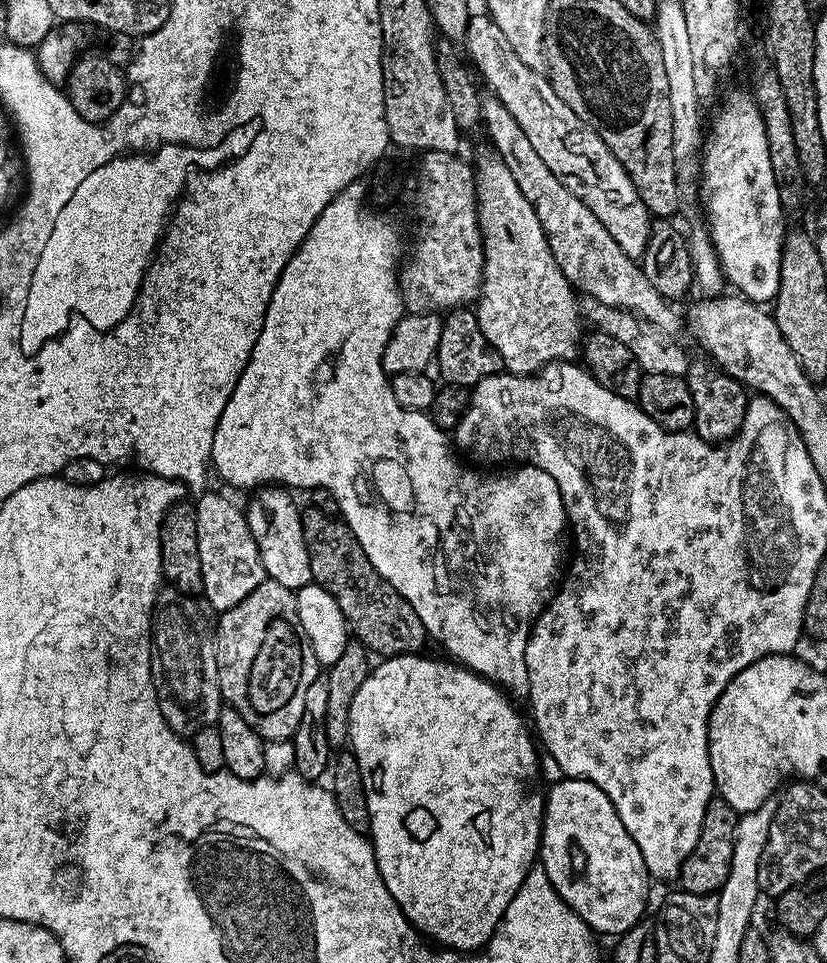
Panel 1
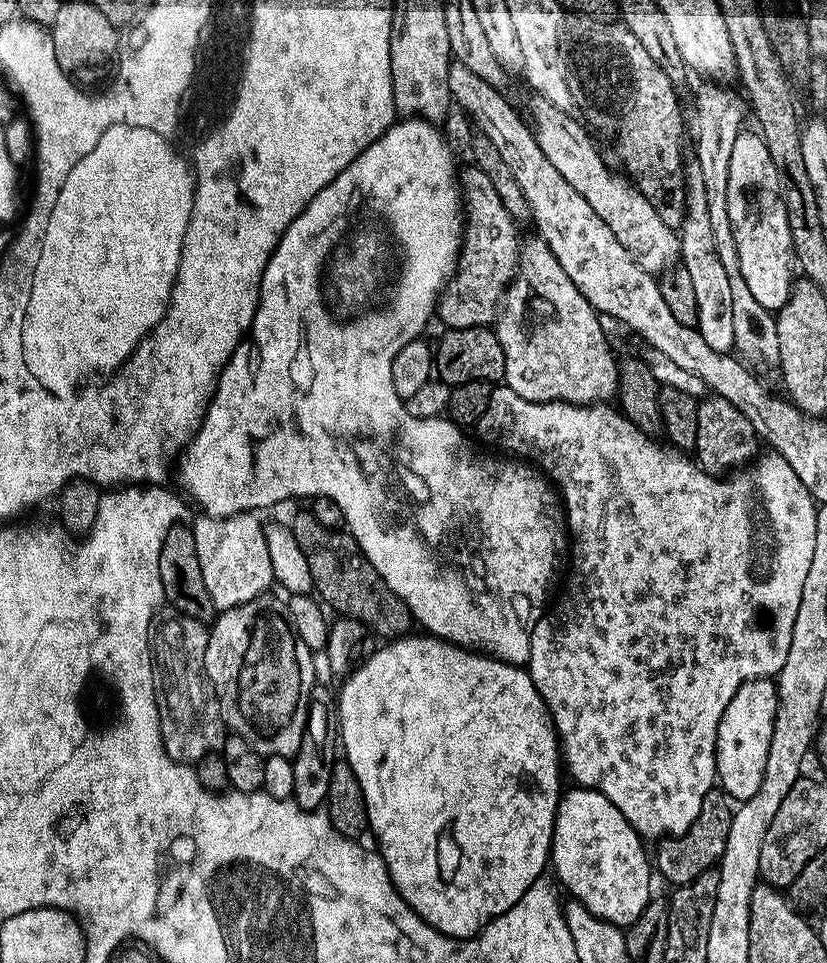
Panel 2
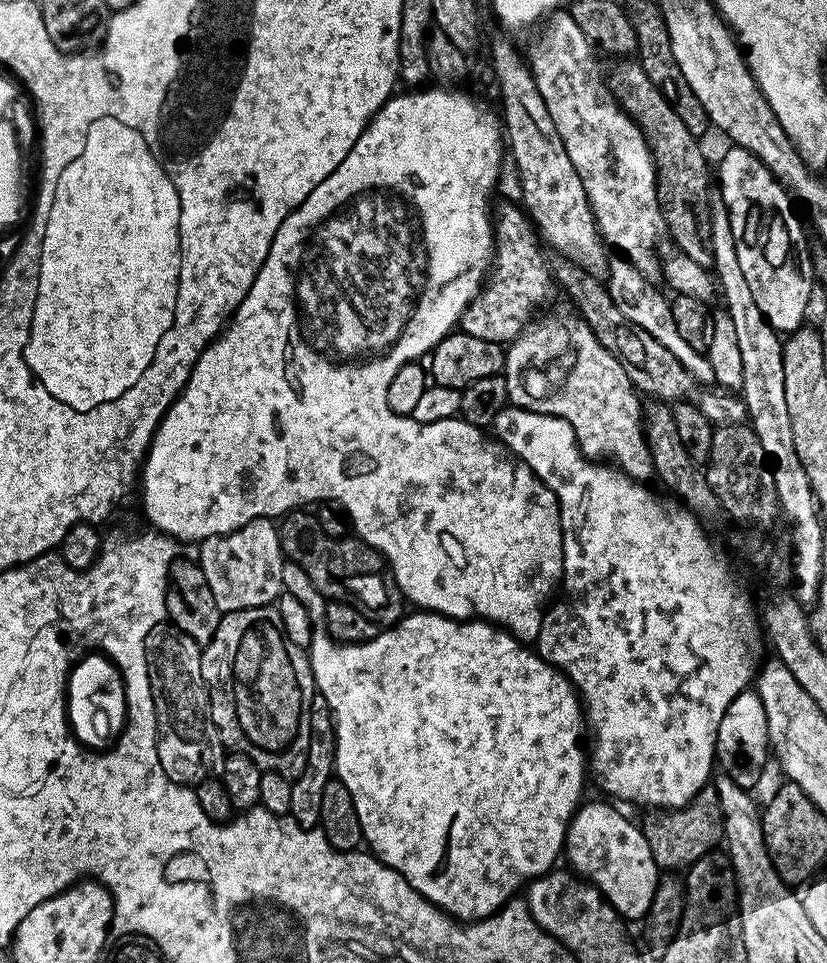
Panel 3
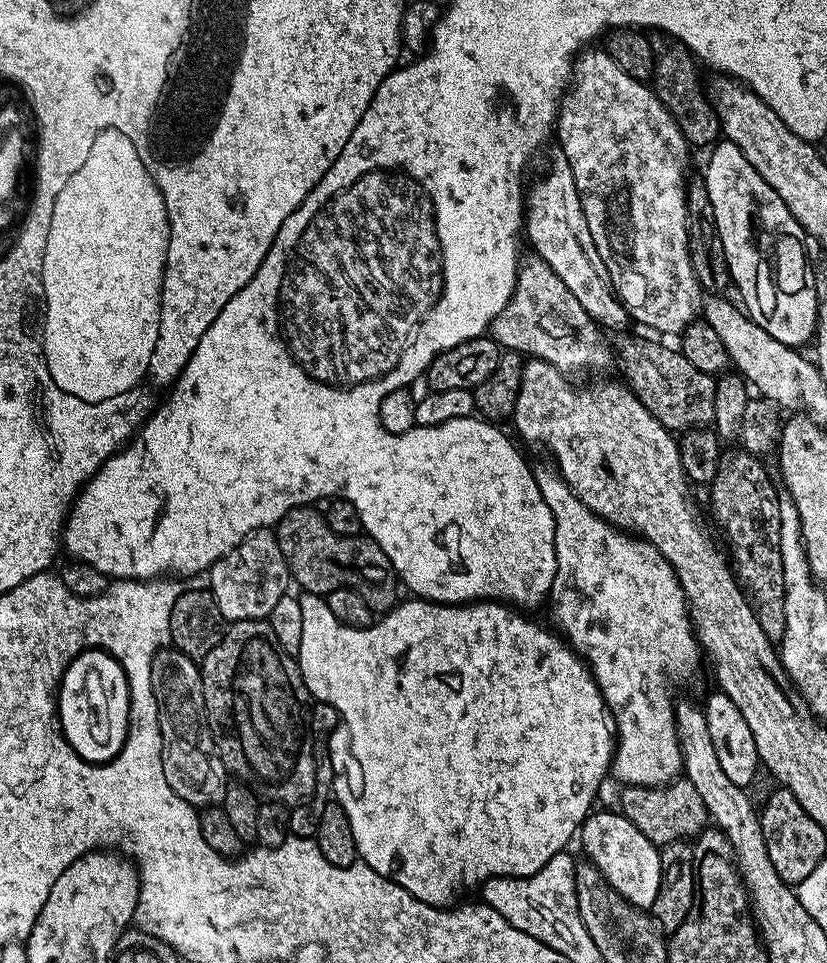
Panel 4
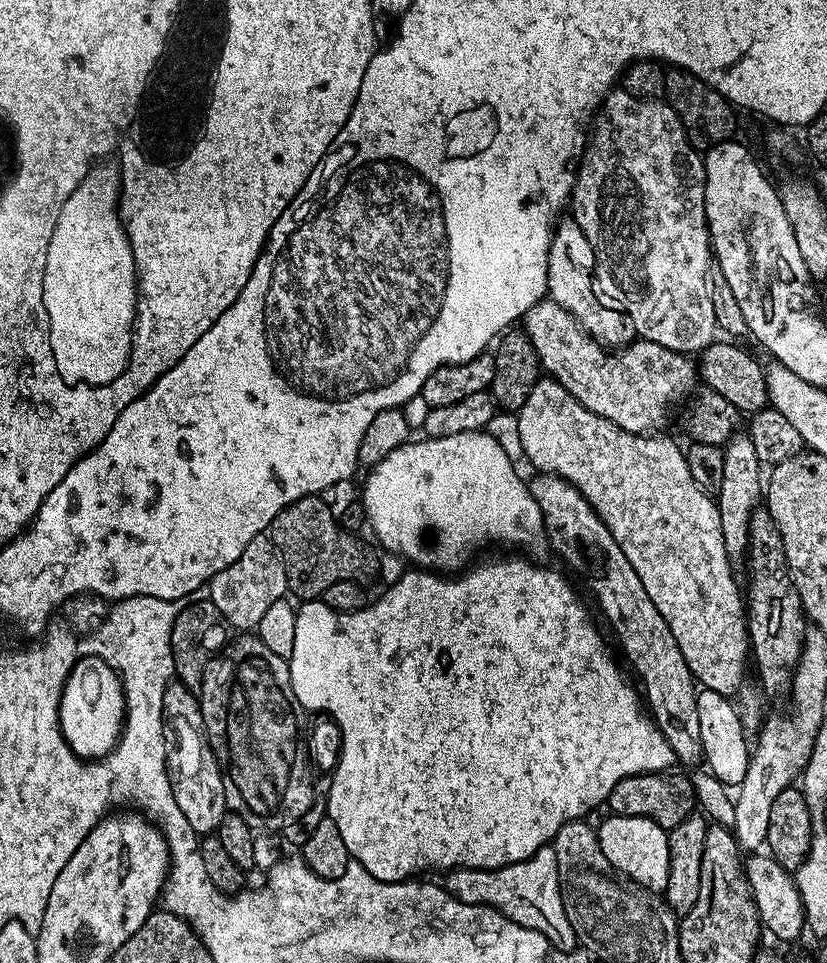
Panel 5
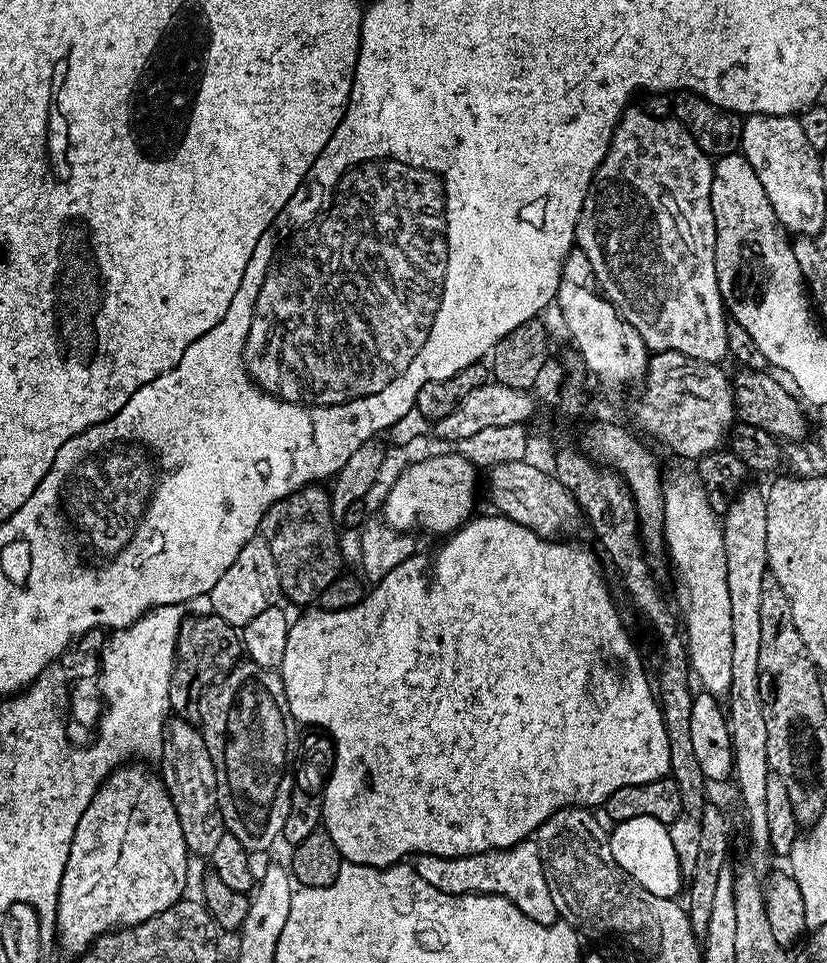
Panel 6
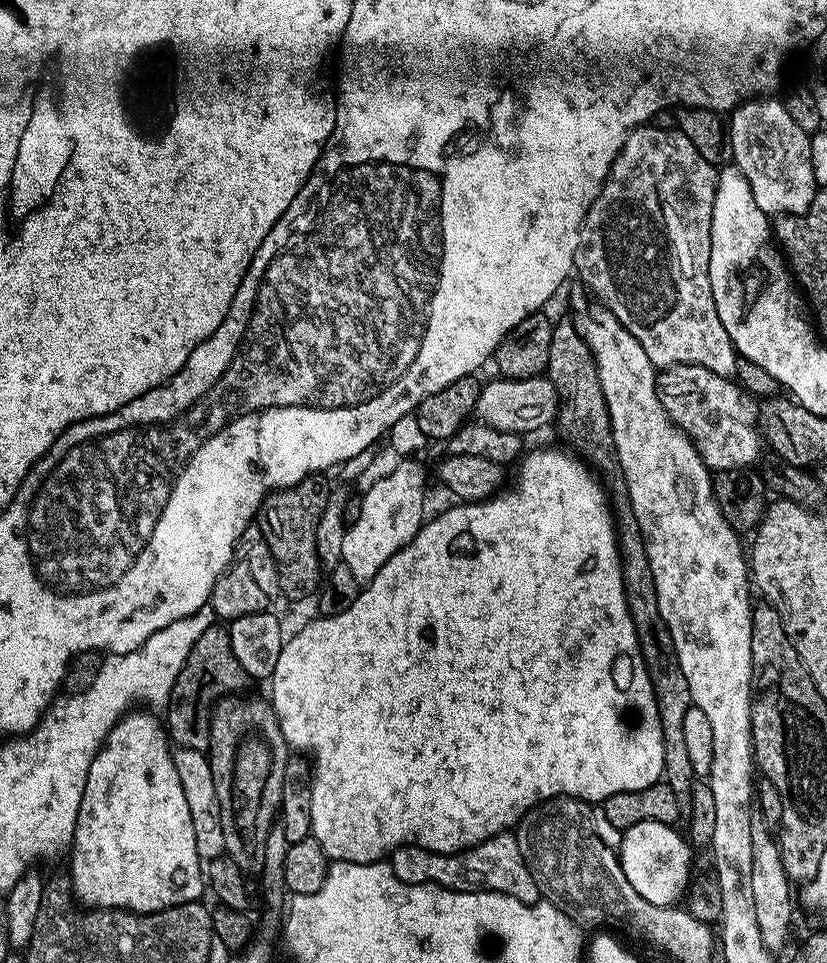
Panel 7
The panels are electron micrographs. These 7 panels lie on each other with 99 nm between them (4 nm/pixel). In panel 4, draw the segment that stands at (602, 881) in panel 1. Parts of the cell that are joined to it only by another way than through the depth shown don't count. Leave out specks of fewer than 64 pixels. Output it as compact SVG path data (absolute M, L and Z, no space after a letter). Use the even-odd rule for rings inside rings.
M593 811L580 825L578 844L584 847L587 859L604 875L604 881L622 894L634 907L651 909L654 898L658 898L660 885L660 848L634 826L619 811Z

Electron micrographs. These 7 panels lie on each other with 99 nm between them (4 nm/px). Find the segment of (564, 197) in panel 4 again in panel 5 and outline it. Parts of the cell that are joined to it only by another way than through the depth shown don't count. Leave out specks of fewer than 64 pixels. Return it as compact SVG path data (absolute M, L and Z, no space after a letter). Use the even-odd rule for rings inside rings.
M561 219L552 234L548 251L548 296L554 302L558 302L558 306L574 314L576 321L601 344L611 349L623 348L624 345L631 344L637 339L636 327L623 310L609 306L601 299L597 285L594 283L595 275L594 246L590 246L586 234L582 234L575 220Z

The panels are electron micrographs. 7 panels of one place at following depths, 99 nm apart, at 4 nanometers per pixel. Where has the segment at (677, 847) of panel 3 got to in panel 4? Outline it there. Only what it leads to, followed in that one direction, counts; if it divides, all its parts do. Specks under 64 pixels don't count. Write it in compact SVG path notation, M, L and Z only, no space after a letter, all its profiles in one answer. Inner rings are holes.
M677 778L671 784L658 788L629 784L619 790L620 815L634 822L634 826L638 826L638 830L642 830L642 834L646 834L646 838L650 838L652 844L663 846L679 840L691 841L709 827L710 817L706 810L706 802L702 794L698 794L694 782L686 778Z

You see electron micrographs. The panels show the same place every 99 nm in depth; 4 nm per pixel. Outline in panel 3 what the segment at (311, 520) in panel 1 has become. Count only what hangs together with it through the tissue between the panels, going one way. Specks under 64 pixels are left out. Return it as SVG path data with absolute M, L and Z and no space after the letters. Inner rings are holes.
M293 510L279 521L280 548L291 563L306 570L306 578L328 600L341 600L366 614L375 624L391 626L405 615L406 597L379 552L365 540L346 537L330 537L322 530L315 515L308 510Z

